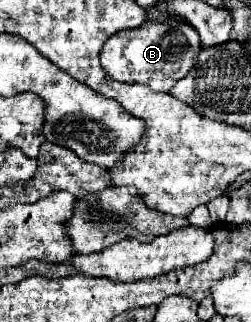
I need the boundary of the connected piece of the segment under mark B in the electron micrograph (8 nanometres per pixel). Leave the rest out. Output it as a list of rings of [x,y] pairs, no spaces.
[[[172,18],[164,24],[144,22],[138,28],[116,32],[102,46],[100,64],[118,82],[146,84],[156,92],[168,92],[178,80],[184,78],[184,74],[188,74],[188,70],[192,70],[200,50],[198,32],[188,22],[174,22]]]

